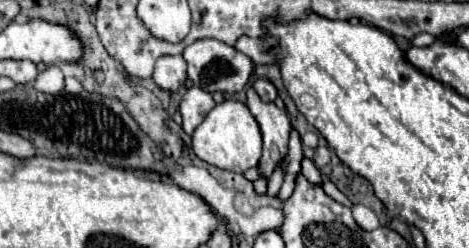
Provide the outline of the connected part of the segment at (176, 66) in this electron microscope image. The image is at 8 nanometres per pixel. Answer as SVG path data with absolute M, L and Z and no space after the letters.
M162 56L156 62L154 82L166 92L178 92L186 82L186 60L182 56Z

